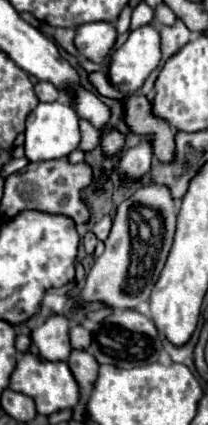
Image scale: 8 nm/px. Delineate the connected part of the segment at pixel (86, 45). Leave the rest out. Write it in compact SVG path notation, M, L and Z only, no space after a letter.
M84 23L76 29L76 37L74 43L80 51L80 55L84 55L86 59L94 61L94 63L104 63L116 43L116 29L112 23Z

